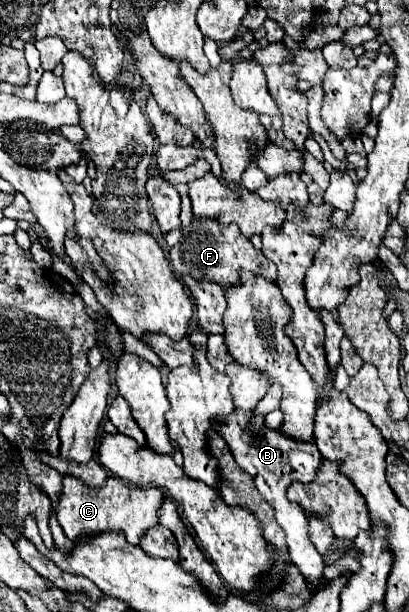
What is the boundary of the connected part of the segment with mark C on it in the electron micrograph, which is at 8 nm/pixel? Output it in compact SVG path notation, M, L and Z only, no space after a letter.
M63 476L63 490L59 494L59 506L55 508L57 520L65 530L69 540L77 540L83 532L97 534L105 530L123 530L127 542L139 544L145 530L159 524L159 506L163 500L163 492L153 486L129 486L121 478L107 476L107 482L99 490L87 490L79 478Z

